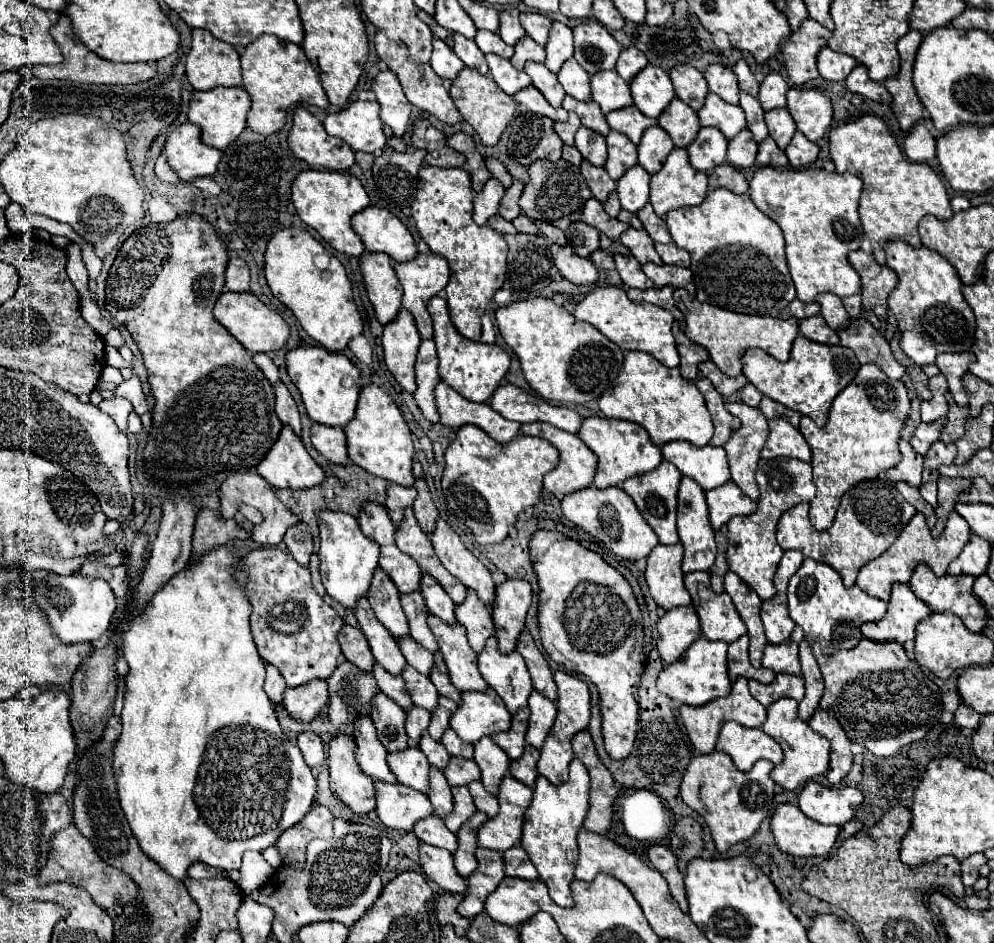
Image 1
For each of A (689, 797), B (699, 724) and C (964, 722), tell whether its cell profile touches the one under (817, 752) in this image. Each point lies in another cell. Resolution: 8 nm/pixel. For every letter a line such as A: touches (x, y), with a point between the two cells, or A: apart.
A: touches (770, 775)
B: touches (765, 718)
C: apart

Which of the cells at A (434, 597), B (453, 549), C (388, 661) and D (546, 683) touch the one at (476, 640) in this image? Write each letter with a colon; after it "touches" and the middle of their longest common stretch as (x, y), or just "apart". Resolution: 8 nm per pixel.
A: touches (454, 613)
B: touches (478, 596)
C: apart
D: apart

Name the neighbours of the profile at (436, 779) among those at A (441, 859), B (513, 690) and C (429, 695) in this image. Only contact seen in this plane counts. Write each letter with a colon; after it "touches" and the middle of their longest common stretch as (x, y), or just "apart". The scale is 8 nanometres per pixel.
A: apart
B: apart
C: apart

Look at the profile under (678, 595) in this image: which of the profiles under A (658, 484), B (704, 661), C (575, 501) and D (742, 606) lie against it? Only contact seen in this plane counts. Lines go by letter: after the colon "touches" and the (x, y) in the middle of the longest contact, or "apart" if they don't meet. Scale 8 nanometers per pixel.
A: touches (668, 543)
B: apart
C: touches (652, 549)
D: apart

